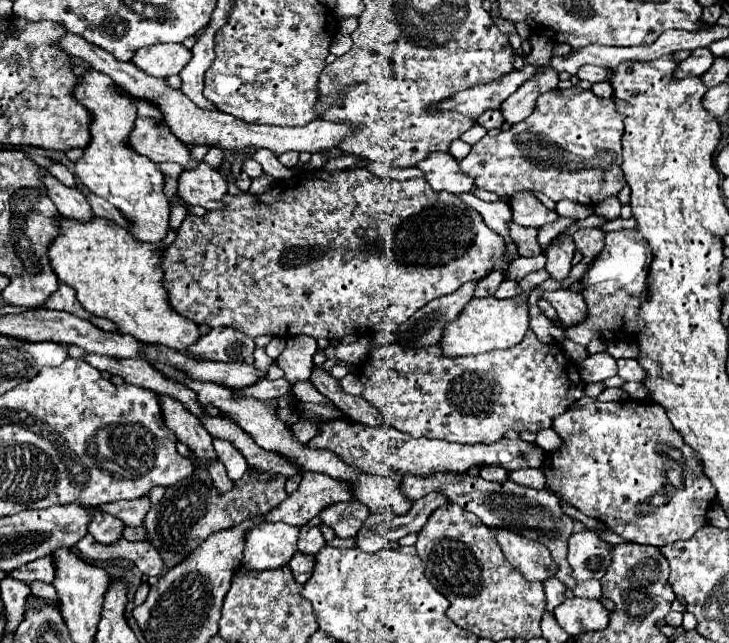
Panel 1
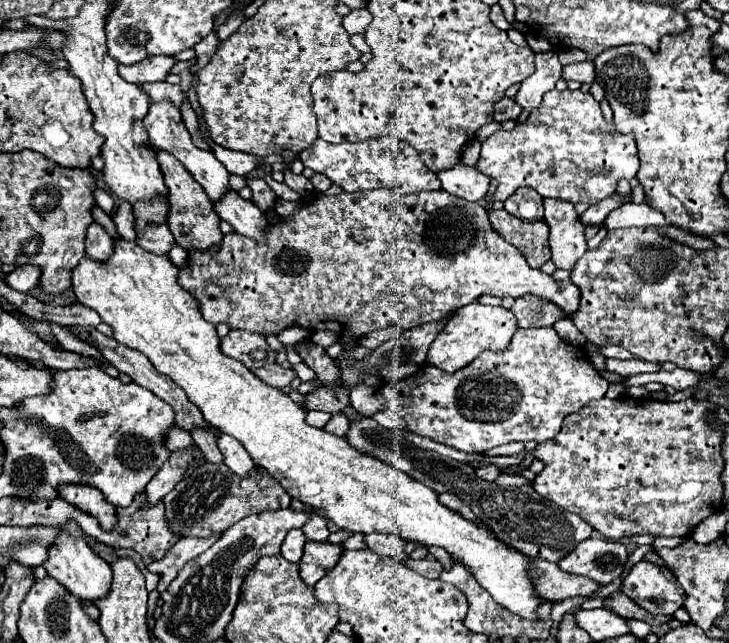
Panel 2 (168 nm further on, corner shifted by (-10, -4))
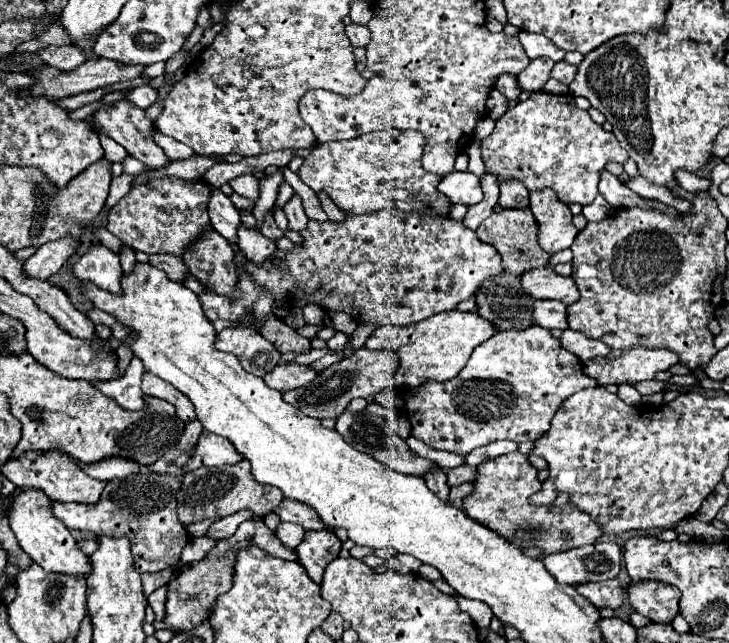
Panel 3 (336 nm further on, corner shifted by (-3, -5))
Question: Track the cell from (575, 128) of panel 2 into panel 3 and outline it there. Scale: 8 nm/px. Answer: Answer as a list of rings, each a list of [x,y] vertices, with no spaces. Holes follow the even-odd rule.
[[[535,92],[527,100],[507,110],[505,116],[497,120],[495,130],[481,142],[481,156],[487,172],[493,172],[493,176],[497,176],[497,184],[507,180],[519,180],[525,184],[529,192],[537,192],[541,188],[553,188],[561,202],[565,204],[577,202],[581,206],[591,204],[599,194],[597,184],[601,178],[601,170],[605,170],[607,162],[625,164],[629,160],[629,152],[621,148],[613,132],[607,132],[603,126],[595,124],[585,110],[577,108],[573,96],[569,94],[555,96],[549,92]]]

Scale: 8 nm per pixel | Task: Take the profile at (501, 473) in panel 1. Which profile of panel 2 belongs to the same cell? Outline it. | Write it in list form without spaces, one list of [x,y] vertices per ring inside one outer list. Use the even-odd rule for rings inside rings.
[[[480,465],[474,471],[476,471],[476,477],[480,477],[484,481],[494,481],[500,475],[500,469],[494,465]]]

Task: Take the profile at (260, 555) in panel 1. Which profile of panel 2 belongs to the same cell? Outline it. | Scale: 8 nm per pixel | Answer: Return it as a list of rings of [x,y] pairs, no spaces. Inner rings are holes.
[[[290,529],[284,543],[282,543],[282,557],[292,563],[298,563],[302,557],[304,545],[306,545],[306,539],[304,539],[302,529]]]

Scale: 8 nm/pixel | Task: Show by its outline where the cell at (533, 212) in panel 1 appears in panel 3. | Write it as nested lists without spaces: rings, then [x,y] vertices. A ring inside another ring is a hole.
[[[509,180],[501,184],[501,196],[499,196],[501,208],[527,208],[529,206],[529,190],[519,180]]]

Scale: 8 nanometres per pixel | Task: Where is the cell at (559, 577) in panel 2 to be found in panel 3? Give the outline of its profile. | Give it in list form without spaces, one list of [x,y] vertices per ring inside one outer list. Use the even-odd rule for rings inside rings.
[[[615,580],[605,582],[589,582],[589,584],[577,584],[575,586],[581,596],[585,596],[593,606],[597,608],[619,608],[623,602],[623,586]]]

